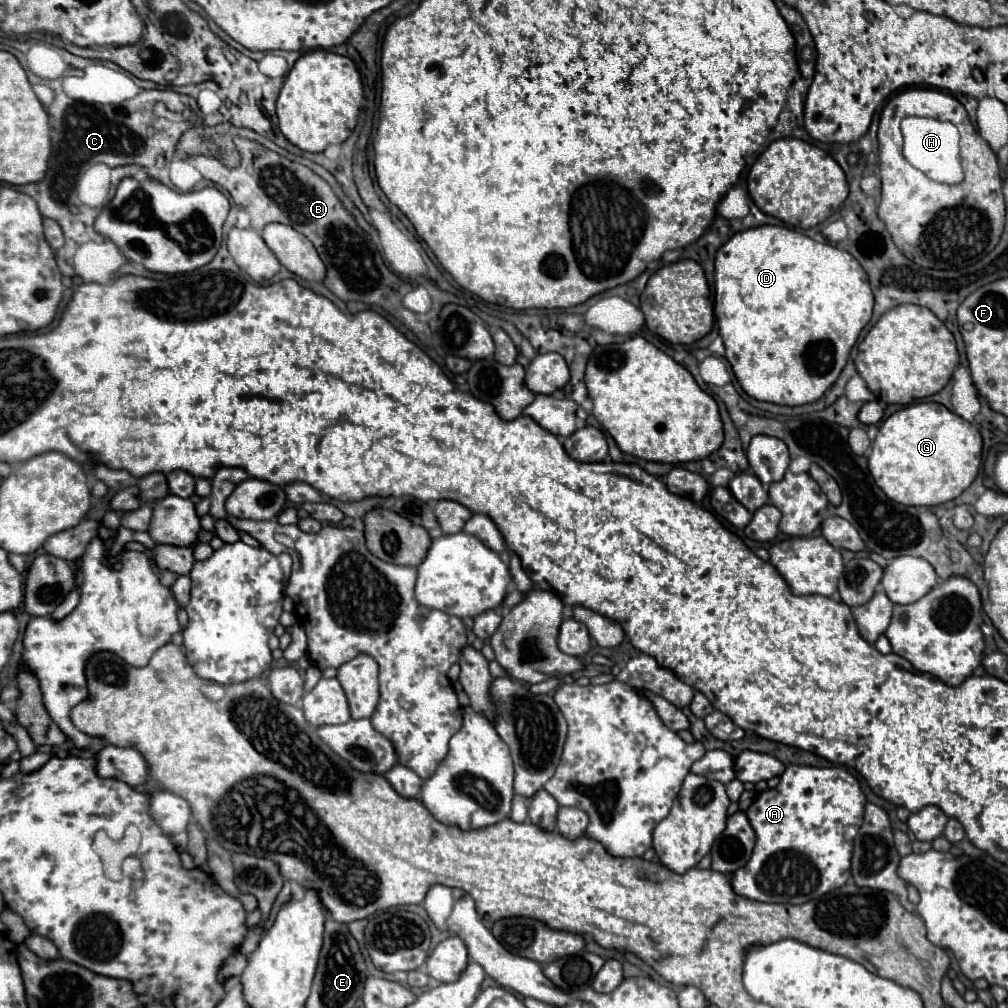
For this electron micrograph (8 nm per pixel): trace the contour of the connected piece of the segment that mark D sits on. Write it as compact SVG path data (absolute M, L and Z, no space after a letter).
M757 226L737 232L729 242L725 242L717 250L713 286L715 286L715 318L719 324L719 332L725 342L725 348L727 348L725 358L731 364L741 388L755 400L783 404L783 406L801 406L801 404L815 402L825 394L827 388L833 386L833 382L839 378L839 374L849 358L853 344L857 342L861 330L867 326L867 322L871 320L871 314L873 314L873 292L871 292L869 278L867 278L867 272L863 270L863 266L849 252L839 250L831 244L815 242L809 236L805 236L803 232L786 226Z

